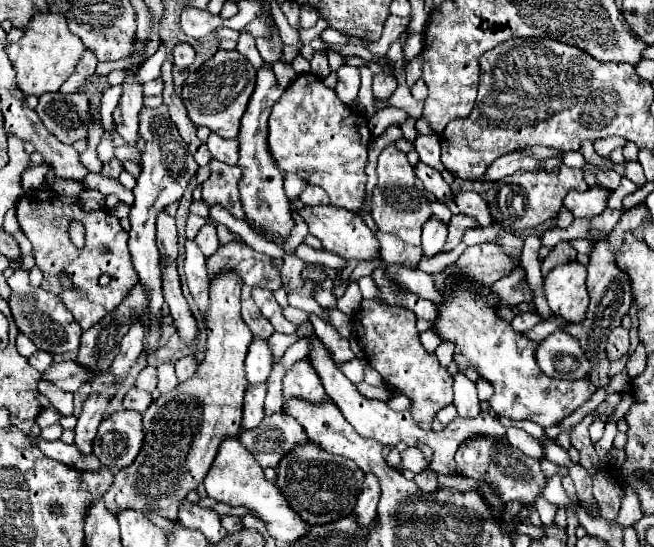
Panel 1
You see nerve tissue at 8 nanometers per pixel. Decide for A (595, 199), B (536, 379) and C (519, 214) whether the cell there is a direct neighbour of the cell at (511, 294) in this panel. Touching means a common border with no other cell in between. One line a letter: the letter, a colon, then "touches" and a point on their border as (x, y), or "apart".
A: apart
B: touches (495, 292)
C: apart

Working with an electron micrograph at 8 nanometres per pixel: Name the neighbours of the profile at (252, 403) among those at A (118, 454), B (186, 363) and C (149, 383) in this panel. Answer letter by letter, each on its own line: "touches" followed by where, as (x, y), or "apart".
A: apart
B: apart
C: apart

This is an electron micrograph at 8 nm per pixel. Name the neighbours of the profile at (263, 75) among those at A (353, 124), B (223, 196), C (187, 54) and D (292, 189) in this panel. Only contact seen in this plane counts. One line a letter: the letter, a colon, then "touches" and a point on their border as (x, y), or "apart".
A: touches (267, 134)
B: touches (239, 192)
C: apart
D: touches (284, 189)

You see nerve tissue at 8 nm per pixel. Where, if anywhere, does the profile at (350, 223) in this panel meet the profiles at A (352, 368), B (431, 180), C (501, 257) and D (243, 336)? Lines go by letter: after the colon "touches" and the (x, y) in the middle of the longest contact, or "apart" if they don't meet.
A: apart
B: apart
C: apart
D: apart

